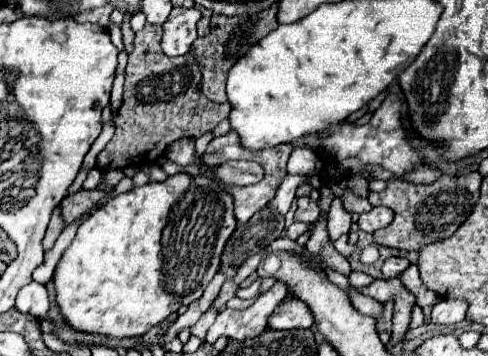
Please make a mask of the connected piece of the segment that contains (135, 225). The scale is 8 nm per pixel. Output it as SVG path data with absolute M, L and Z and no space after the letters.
M185 173L173 175L163 183L147 183L143 187L135 187L129 193L117 195L113 197L107 205L103 205L101 209L95 209L77 229L77 235L73 239L73 243L65 249L61 261L55 267L55 275L53 275L53 283L55 283L55 291L57 291L57 307L63 315L63 319L69 323L71 329L81 331L81 333L93 333L93 335L105 335L105 337L115 337L115 339L125 339L125 337L141 337L145 335L151 327L155 327L157 323L161 323L165 317L169 317L171 313L177 313L179 307L187 307L189 303L193 303L195 299L199 299L205 291L205 287L209 285L209 281L213 279L213 275L217 273L219 265L221 265L221 253L223 247L227 243L227 239L231 237L231 233L235 231L235 215L233 215L233 207L231 207L231 197L225 195L225 191L219 191L219 187L215 187L215 183L211 183L205 175L199 175L195 179L191 179Z

